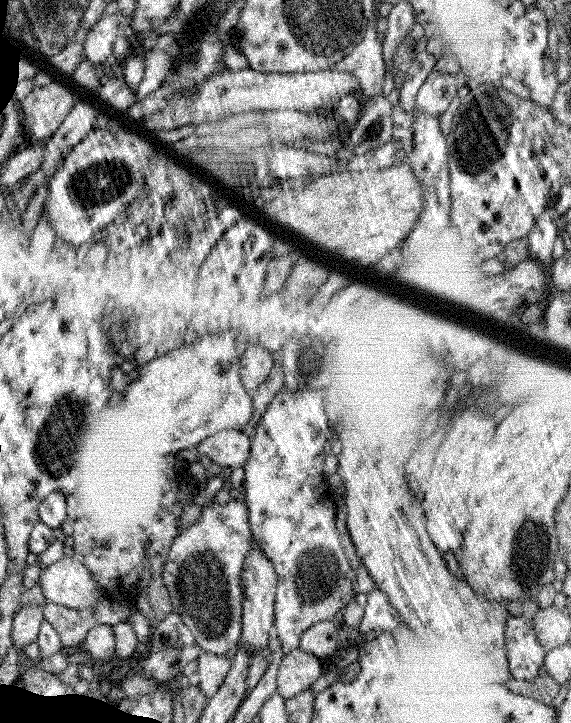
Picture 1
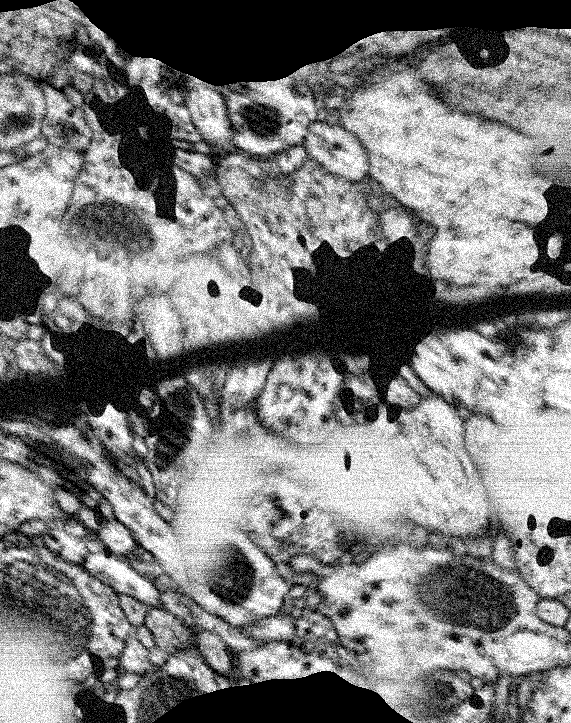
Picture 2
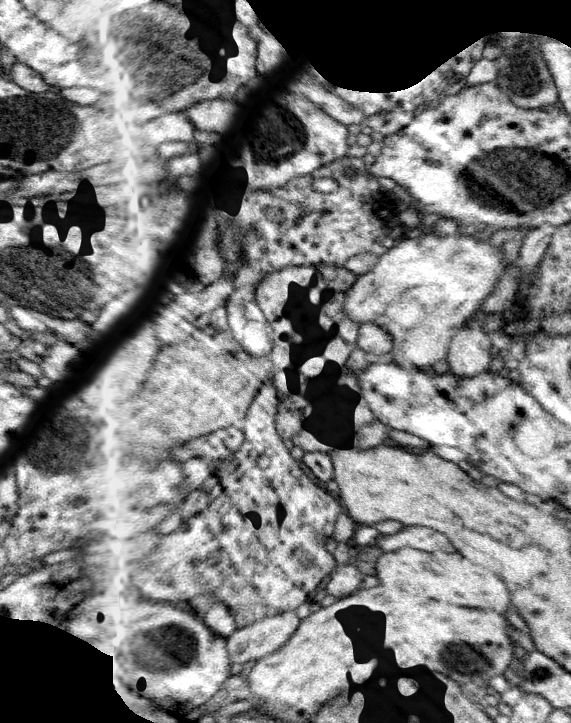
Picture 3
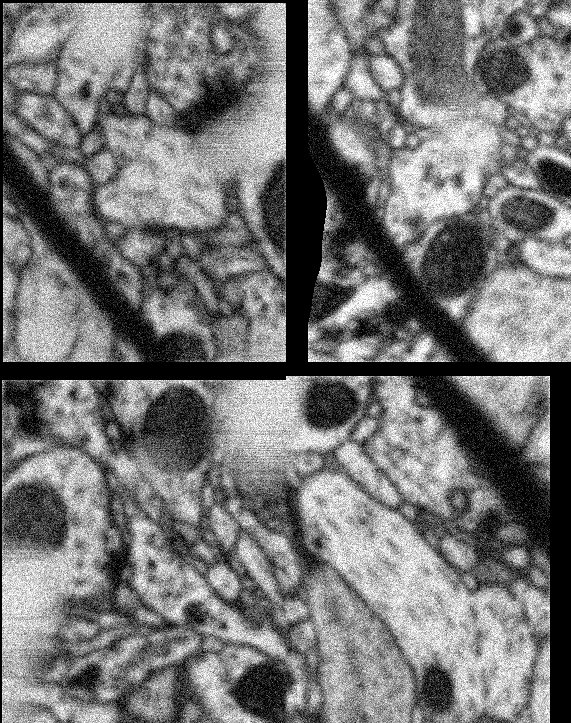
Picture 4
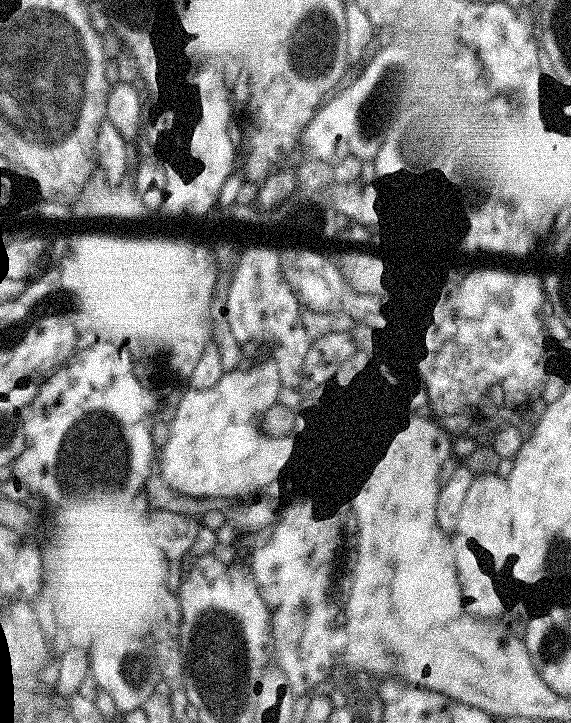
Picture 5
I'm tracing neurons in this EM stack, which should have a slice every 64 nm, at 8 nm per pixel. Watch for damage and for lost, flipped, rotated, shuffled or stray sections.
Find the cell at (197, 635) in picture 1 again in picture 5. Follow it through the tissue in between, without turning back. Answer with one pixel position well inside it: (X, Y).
(226, 637)

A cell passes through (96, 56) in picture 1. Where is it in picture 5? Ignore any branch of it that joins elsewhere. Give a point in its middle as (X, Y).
(125, 108)

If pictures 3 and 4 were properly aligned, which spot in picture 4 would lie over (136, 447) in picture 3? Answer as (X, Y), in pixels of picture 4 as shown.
(490, 308)

